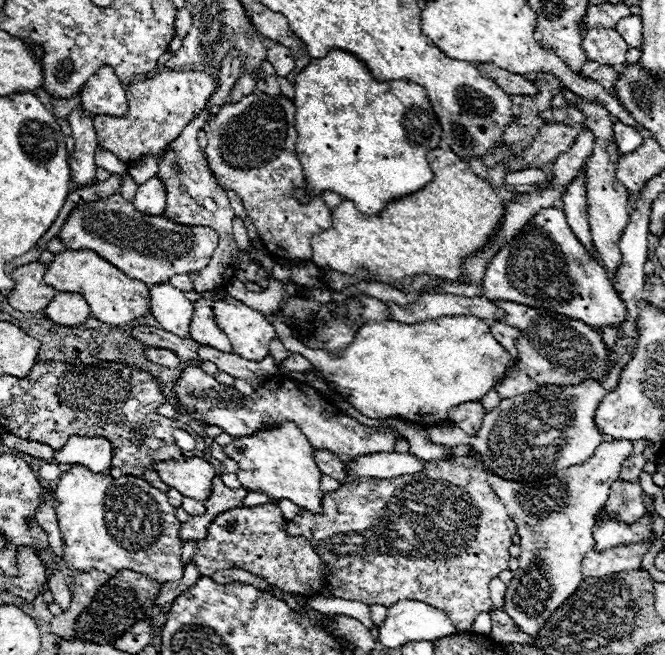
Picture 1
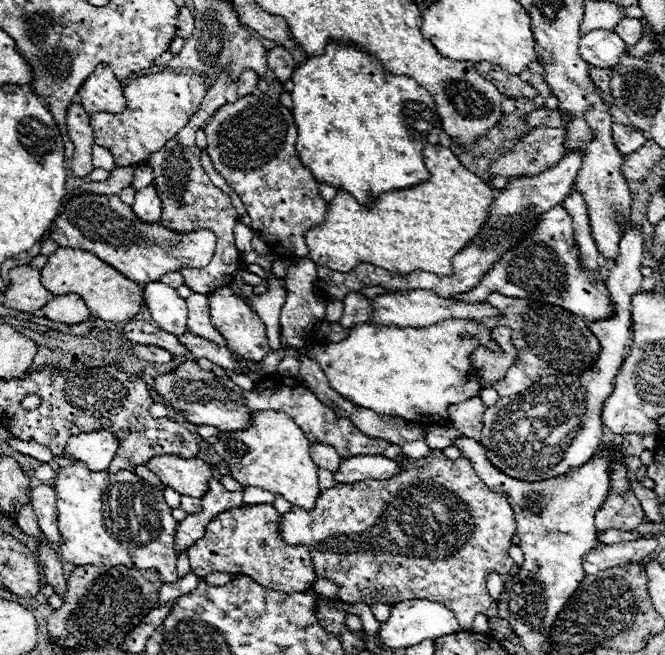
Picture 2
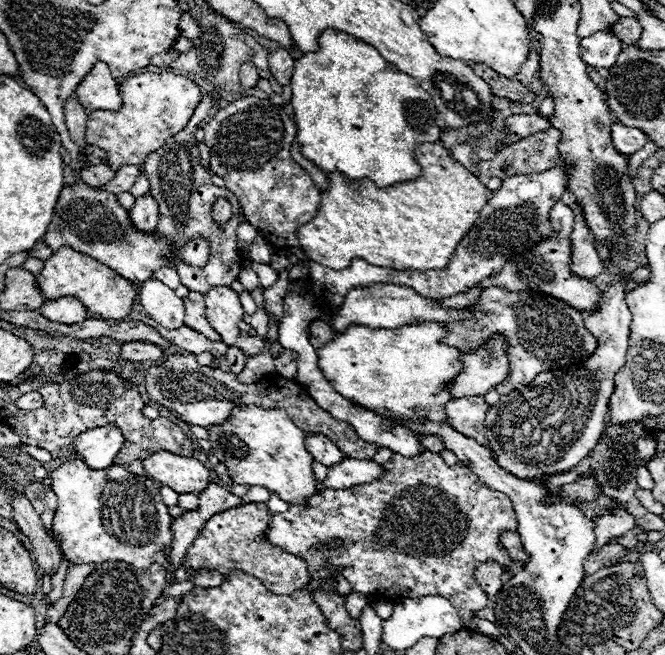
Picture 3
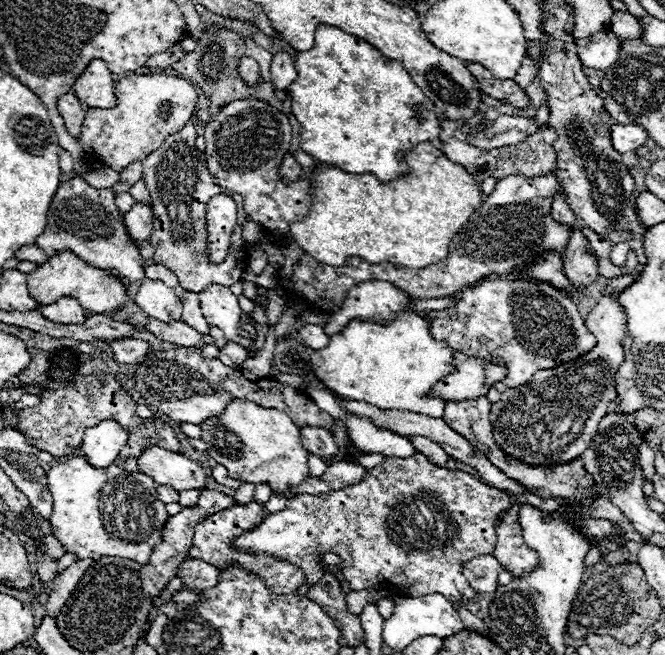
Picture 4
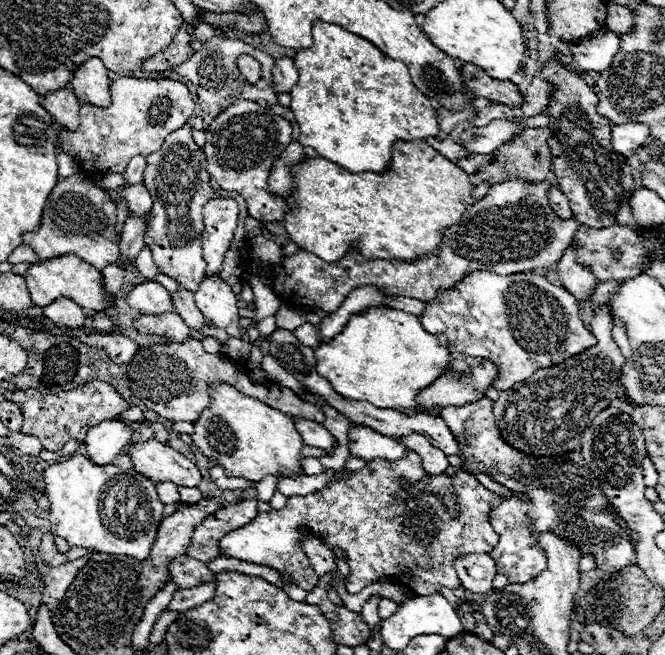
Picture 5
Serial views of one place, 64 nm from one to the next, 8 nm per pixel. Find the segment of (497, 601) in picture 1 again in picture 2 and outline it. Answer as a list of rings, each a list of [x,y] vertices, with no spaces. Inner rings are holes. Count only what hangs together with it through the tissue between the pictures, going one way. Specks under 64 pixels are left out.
[[[492,572],[492,574],[488,576],[488,582],[486,582],[486,588],[488,588],[490,596],[492,596],[494,600],[498,600],[498,598],[500,598],[500,594],[502,594],[502,588],[504,588],[504,582],[502,582],[502,576],[500,576],[500,574],[496,574],[496,572]]]

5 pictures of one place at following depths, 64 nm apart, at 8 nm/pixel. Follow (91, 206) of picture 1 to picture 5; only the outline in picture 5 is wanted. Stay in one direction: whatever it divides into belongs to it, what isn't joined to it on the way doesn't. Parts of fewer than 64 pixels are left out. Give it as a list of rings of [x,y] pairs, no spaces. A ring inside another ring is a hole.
[[[72,174],[56,184],[44,206],[40,232],[24,234],[24,244],[42,260],[76,254],[98,270],[104,270],[108,264],[122,264],[120,236],[116,234],[116,204],[106,190],[90,184],[84,174]]]

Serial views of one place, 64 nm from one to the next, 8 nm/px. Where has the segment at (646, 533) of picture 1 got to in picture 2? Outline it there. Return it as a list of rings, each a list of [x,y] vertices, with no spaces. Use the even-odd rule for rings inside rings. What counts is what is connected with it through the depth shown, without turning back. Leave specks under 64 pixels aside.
[[[608,528],[604,532],[598,532],[598,542],[608,546],[608,544],[618,544],[618,542],[632,542],[636,538],[640,538],[640,534],[634,532],[624,532],[624,530],[616,530],[616,528]]]

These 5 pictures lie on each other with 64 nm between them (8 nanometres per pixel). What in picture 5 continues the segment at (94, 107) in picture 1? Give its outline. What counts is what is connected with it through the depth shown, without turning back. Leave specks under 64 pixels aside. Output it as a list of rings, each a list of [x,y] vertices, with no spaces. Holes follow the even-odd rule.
[[[88,58],[74,72],[74,78],[70,80],[70,88],[82,102],[96,104],[102,108],[112,102],[108,68],[100,58]]]

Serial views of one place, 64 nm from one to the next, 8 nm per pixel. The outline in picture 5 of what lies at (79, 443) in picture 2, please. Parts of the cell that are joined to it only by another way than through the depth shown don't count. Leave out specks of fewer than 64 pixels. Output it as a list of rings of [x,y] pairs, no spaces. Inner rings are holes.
[[[104,420],[92,426],[84,438],[84,450],[94,464],[106,466],[130,442],[132,430],[120,420]]]

